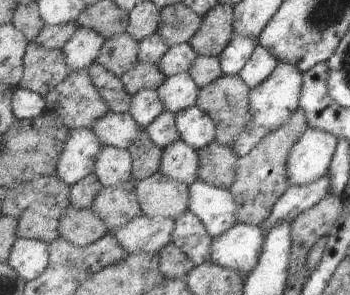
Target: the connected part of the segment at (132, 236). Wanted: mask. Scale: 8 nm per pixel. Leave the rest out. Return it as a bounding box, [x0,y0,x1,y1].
[108,214,175,254]

